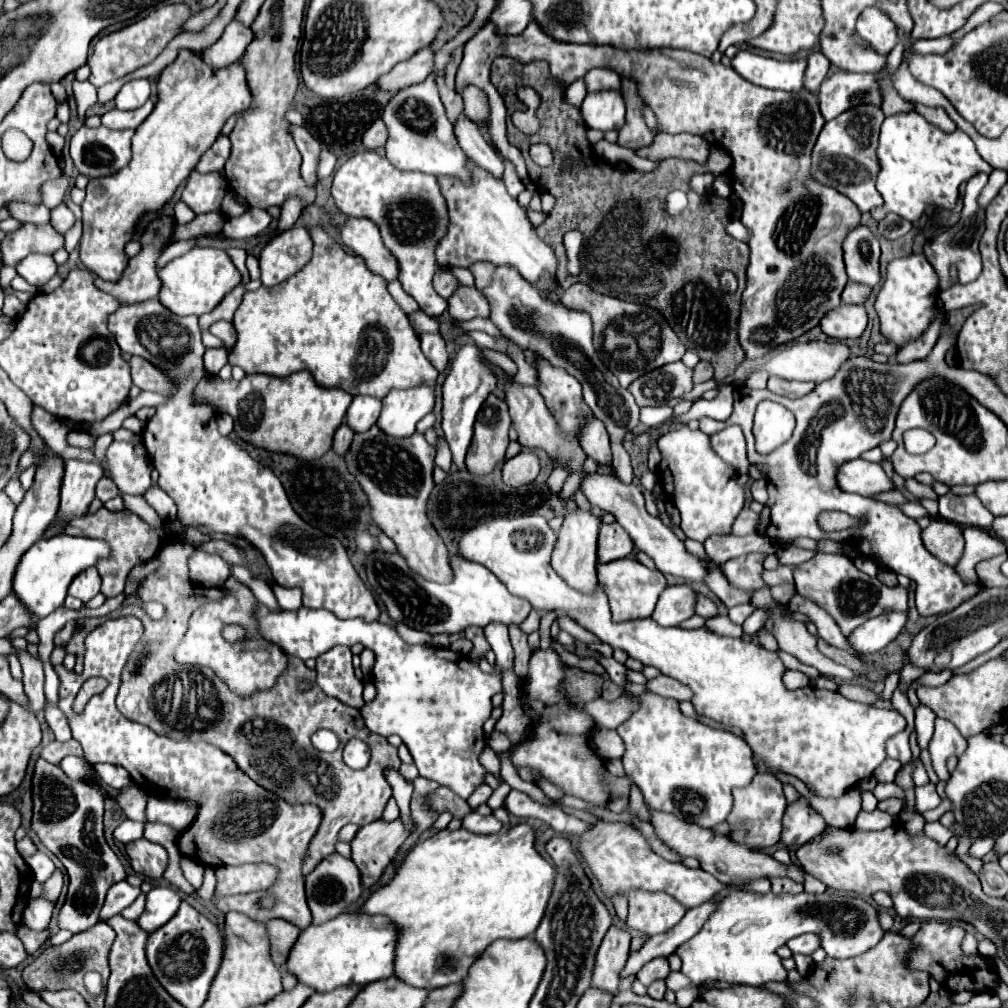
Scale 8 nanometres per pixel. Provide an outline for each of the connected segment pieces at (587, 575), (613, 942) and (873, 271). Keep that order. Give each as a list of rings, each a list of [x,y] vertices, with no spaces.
[[[568,512],[564,518],[562,528],[558,530],[558,542],[554,546],[552,552],[552,568],[556,570],[556,574],[560,578],[564,578],[564,582],[584,594],[592,594],[596,590],[596,568],[598,568],[598,560],[596,560],[596,544],[598,544],[598,528],[600,528],[602,520],[598,516],[594,516],[592,512]]]
[[[610,926],[596,954],[596,966],[592,974],[594,988],[606,990],[606,992],[618,990],[618,984],[620,984],[618,972],[624,968],[624,962],[628,958],[630,940],[632,940],[630,930]]]
[[[858,224],[854,232],[848,232],[842,248],[848,278],[854,282],[876,286],[880,282],[880,244],[876,236],[864,224]]]

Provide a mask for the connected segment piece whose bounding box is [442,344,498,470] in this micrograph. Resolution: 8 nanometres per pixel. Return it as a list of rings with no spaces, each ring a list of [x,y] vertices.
[[[474,344],[464,346],[454,360],[450,362],[450,372],[446,376],[446,382],[442,386],[444,392],[444,400],[442,400],[442,430],[444,430],[444,438],[450,444],[452,450],[452,460],[456,462],[456,466],[462,470],[464,466],[464,456],[466,450],[470,446],[472,440],[472,426],[476,420],[476,414],[482,406],[482,402],[486,400],[486,396],[496,388],[496,376],[494,372],[482,362],[480,358],[480,350]]]

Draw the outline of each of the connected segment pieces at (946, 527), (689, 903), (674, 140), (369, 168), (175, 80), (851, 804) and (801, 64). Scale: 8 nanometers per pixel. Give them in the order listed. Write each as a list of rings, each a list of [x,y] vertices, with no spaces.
[[[932,518],[932,524],[922,530],[922,540],[928,552],[948,566],[956,566],[962,556],[962,528],[942,518]]]
[[[604,822],[592,826],[586,834],[580,836],[578,852],[584,858],[584,862],[590,866],[594,876],[598,878],[604,894],[612,898],[616,892],[628,892],[630,888],[642,888],[642,890],[664,890],[670,896],[674,896],[678,902],[682,902],[686,908],[694,908],[716,896],[720,888],[726,888],[726,884],[720,884],[712,874],[704,872],[702,868],[686,868],[682,864],[668,862],[652,852],[648,840],[642,836],[640,830],[632,828],[630,824],[622,822]]]
[[[656,134],[654,142],[642,150],[640,156],[650,160],[664,160],[664,158],[682,158],[694,160],[704,164],[710,154],[710,146],[702,136],[694,134]]]
[[[364,150],[364,152],[358,152],[356,156],[352,156],[348,162],[344,162],[336,170],[334,182],[332,182],[332,196],[334,196],[336,206],[344,214],[358,216],[358,218],[360,216],[370,218],[372,222],[378,224],[386,248],[398,258],[398,264],[400,264],[400,278],[398,280],[404,286],[404,290],[418,302],[418,306],[428,316],[440,316],[448,304],[432,288],[432,276],[436,272],[434,250],[448,228],[448,208],[446,208],[446,202],[440,194],[436,178],[432,174],[422,174],[422,172],[402,172],[402,170],[394,168],[388,160],[384,160],[382,154],[378,154],[374,150]]]
[[[182,48],[178,52],[178,58],[168,64],[160,76],[158,76],[158,102],[152,110],[152,116],[136,128],[136,134],[132,138],[132,160],[116,172],[116,176],[104,176],[100,180],[90,180],[86,186],[86,198],[82,202],[82,220],[84,220],[84,234],[80,238],[80,260],[82,264],[94,272],[102,280],[118,280],[128,264],[128,254],[124,252],[126,242],[134,236],[136,224],[142,214],[146,212],[158,212],[162,210],[172,196],[176,194],[176,188],[190,176],[200,156],[214,144],[218,134],[222,132],[224,122],[234,114],[250,108],[252,94],[248,92],[246,72],[240,62],[234,62],[224,68],[208,66],[200,59],[195,59],[197,52]]]
[[[781,772],[775,776],[783,783],[792,784],[796,790],[810,802],[810,806],[826,820],[828,826],[834,828],[850,828],[856,820],[856,814],[860,812],[860,802],[862,802],[862,788],[852,788],[848,790],[842,798],[832,800],[832,798],[818,798],[814,796],[807,786],[794,776]]]
[[[740,50],[732,58],[732,68],[744,80],[756,86],[784,92],[798,92],[802,88],[806,60],[774,60],[758,56],[750,50]]]

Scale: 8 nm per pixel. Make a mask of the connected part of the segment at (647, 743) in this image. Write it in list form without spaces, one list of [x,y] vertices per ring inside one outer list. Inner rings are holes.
[[[640,694],[634,696],[638,702],[638,708],[630,714],[626,722],[622,722],[616,732],[624,740],[624,756],[622,756],[622,766],[626,776],[640,788],[644,802],[652,810],[668,812],[678,816],[680,820],[698,824],[702,828],[712,828],[720,822],[726,820],[726,816],[732,810],[732,788],[736,786],[746,786],[752,782],[756,770],[752,764],[752,750],[750,746],[738,738],[732,732],[720,730],[720,728],[710,728],[694,718],[688,718],[680,712],[678,700],[664,698],[658,694]]]

